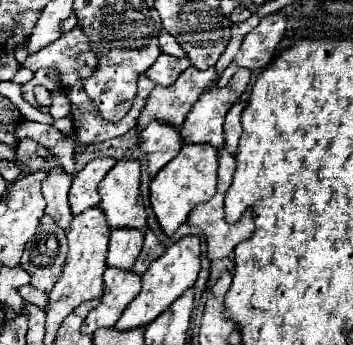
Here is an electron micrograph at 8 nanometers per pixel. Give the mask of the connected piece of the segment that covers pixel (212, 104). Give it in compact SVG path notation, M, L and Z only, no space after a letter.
M239 69L227 87L215 87L203 93L189 111L181 131L183 143L207 143L215 149L223 145L223 121L231 105L243 95L249 85L251 71Z

